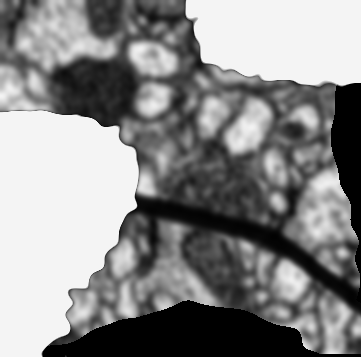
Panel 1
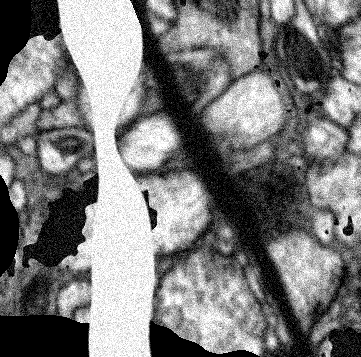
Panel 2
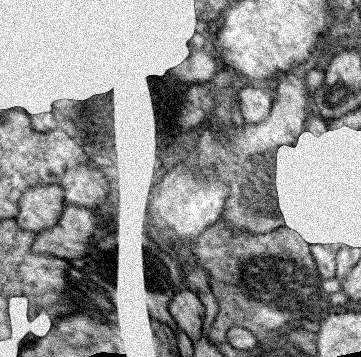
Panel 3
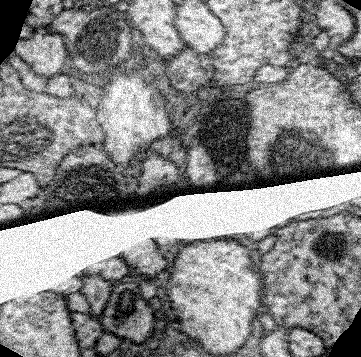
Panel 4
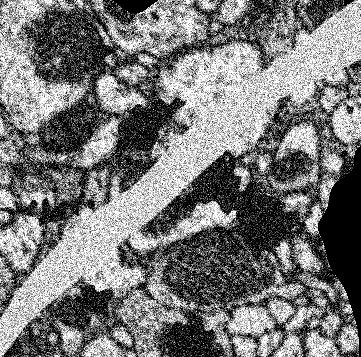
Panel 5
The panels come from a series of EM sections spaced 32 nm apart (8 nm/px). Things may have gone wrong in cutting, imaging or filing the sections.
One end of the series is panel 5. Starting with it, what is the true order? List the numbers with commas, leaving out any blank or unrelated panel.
5, 4, 3, 2, 1

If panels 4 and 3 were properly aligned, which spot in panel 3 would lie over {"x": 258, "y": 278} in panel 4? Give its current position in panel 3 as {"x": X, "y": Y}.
{"x": 225, "y": 13}

